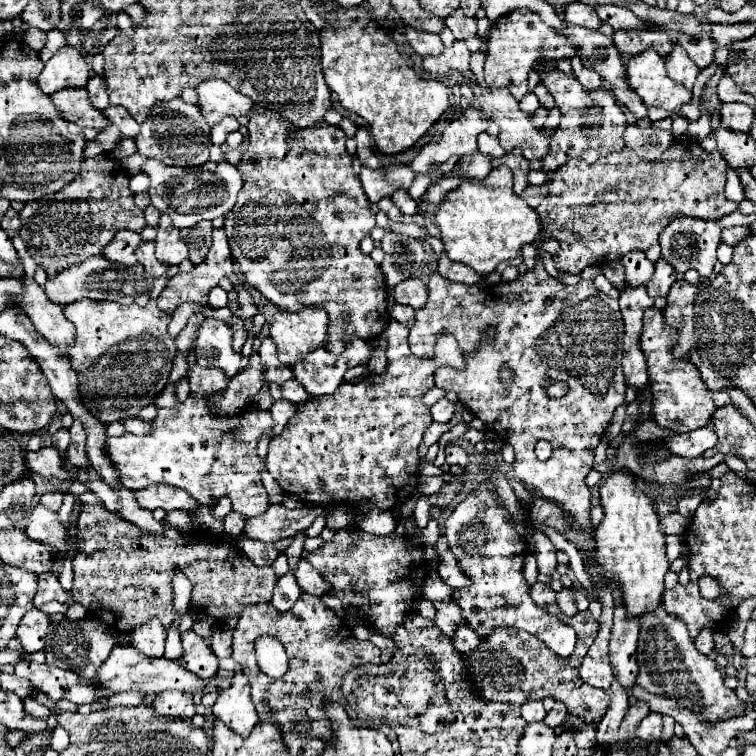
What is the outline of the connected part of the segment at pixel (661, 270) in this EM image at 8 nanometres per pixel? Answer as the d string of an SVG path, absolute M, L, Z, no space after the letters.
M658 259L658 261L654 263L654 275L652 275L650 281L646 283L648 295L650 295L650 297L666 297L674 281L676 281L676 271L674 271L674 267L672 267L668 261Z

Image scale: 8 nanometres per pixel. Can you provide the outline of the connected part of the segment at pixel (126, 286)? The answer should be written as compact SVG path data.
M90 257L78 265L64 267L54 279L48 279L44 285L46 297L56 305L68 305L78 299L94 299L94 301L120 301L122 305L146 305L150 301L150 291L154 285L154 277L144 271L142 265L126 267L104 257Z

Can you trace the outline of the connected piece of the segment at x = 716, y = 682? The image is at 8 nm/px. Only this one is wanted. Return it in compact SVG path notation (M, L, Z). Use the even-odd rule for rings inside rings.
M664 607L656 609L640 621L640 639L638 639L638 679L636 685L646 689L648 693L670 697L678 701L682 707L700 715L710 727L718 721L742 717L746 703L740 701L734 689L724 685L722 673L716 669L716 663L698 653L694 643L688 637L688 629L684 629L682 621L668 615Z

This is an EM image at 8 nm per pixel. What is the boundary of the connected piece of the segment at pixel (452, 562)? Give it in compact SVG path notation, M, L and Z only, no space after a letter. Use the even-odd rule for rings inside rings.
M448 553L438 555L438 577L450 587L468 585L468 577L464 577L464 573L460 573L460 565L456 565L456 559Z

